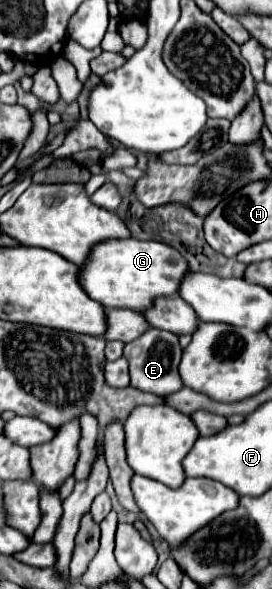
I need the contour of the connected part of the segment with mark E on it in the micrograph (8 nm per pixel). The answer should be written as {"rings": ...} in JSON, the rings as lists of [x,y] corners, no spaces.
{"rings":[[[148,327],[144,335],[124,345],[124,357],[128,359],[128,365],[130,365],[130,385],[140,391],[156,393],[162,397],[170,395],[172,391],[178,391],[178,387],[182,385],[178,375],[180,355],[182,355],[182,349],[178,343],[178,335],[170,331],[160,331],[156,327]]]}

